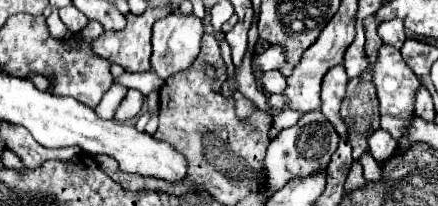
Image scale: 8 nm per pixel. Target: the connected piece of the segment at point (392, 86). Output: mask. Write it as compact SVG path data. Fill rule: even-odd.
M382 45L376 61L374 85L378 89L378 101L380 101L380 127L392 133L392 139L400 143L404 139L404 133L408 131L410 121L414 119L414 97L416 97L416 89L420 89L422 83L412 73L412 69L404 63L398 49L390 45Z

